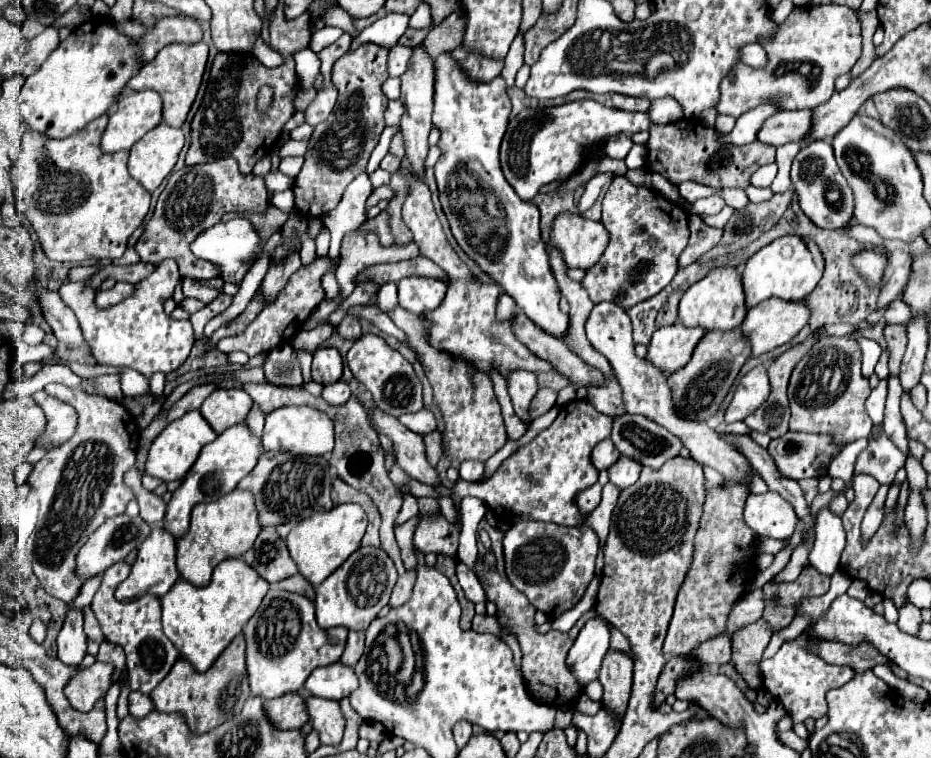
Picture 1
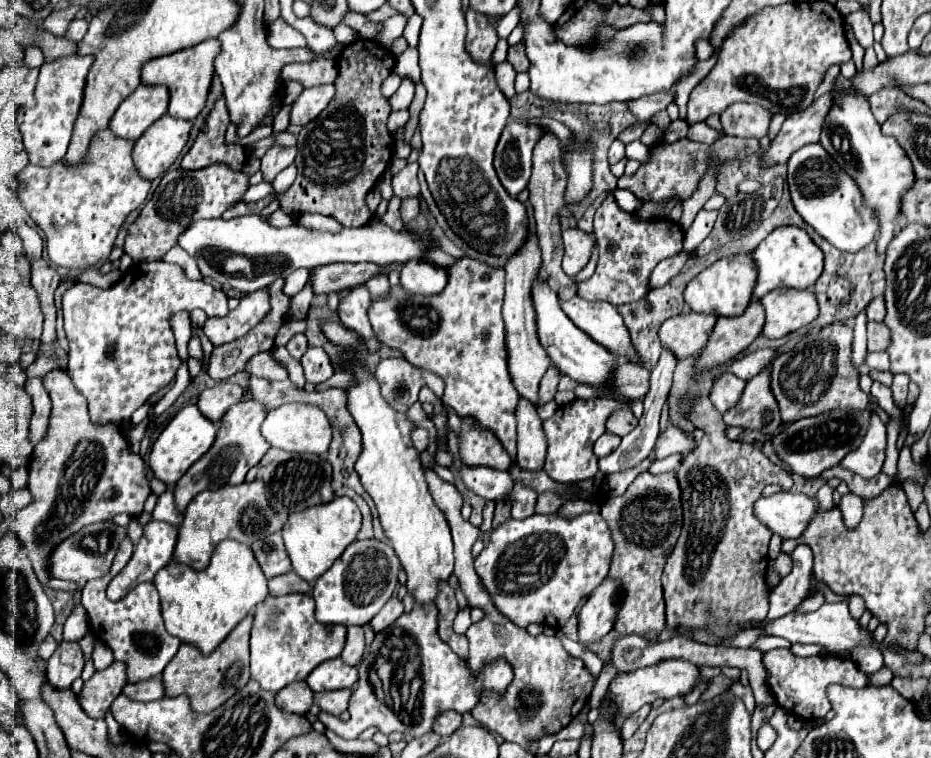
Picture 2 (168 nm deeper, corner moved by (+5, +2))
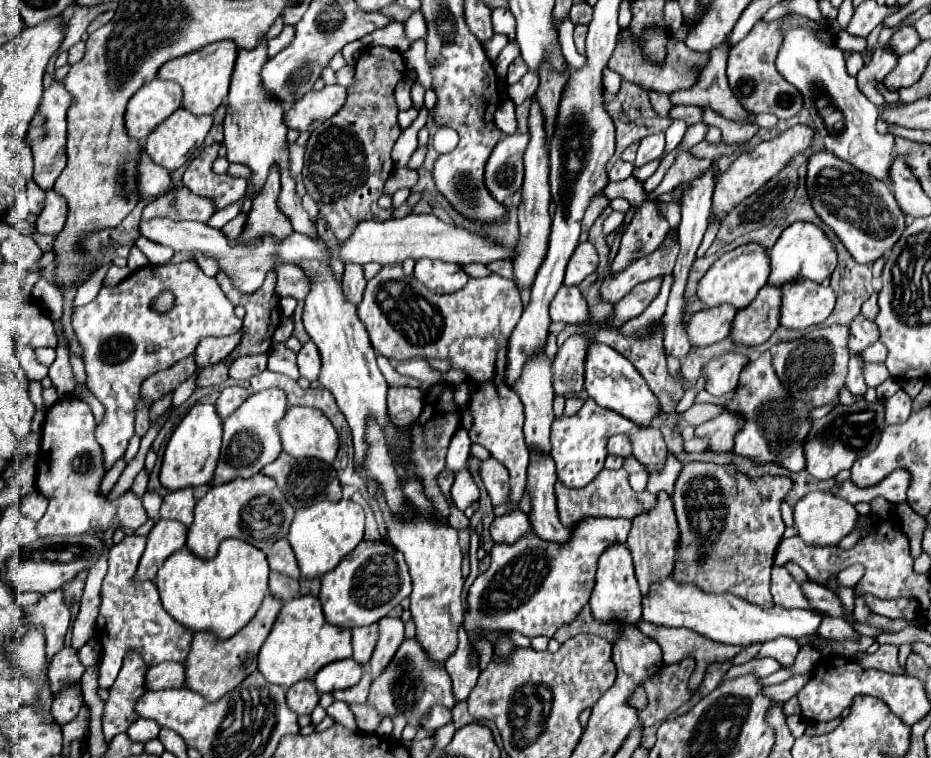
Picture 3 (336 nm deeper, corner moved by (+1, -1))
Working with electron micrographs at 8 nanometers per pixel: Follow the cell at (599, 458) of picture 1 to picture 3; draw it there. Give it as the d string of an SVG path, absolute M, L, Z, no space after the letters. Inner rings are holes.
M614 435L614 437L608 441L608 453L620 455L620 457L630 457L630 455L632 455L630 437L628 437L628 435Z

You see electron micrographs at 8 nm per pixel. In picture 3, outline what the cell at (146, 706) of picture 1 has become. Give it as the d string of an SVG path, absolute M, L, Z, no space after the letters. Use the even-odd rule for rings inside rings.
M168 661L168 663L160 663L156 667L150 667L146 673L146 689L148 691L182 687L184 681L186 681L184 663L176 663L176 661Z

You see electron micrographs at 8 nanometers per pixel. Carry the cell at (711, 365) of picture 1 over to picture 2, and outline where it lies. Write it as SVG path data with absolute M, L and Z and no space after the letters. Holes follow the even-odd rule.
M750 304L742 316L736 318L718 318L708 344L696 358L696 372L718 368L734 360L744 352L764 326L764 308L760 304Z

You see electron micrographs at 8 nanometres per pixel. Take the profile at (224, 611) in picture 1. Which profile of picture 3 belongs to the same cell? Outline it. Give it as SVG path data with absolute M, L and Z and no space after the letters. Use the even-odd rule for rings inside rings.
M226 539L220 543L214 559L200 559L188 547L172 553L158 569L156 585L164 609L178 623L194 631L216 633L218 639L228 639L256 615L268 593L268 573L266 555L260 549L240 539Z

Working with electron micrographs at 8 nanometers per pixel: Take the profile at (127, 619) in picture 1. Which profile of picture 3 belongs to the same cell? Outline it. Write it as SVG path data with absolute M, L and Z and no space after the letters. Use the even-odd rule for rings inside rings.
M128 535L122 543L112 545L108 553L108 573L102 583L102 605L96 621L96 635L102 645L102 657L98 659L100 669L100 687L110 689L120 671L120 663L128 649L136 649L142 653L148 667L158 665L162 661L184 661L190 653L190 643L194 631L176 623L158 597L158 589L154 581L136 581L138 561L144 553L146 537Z

